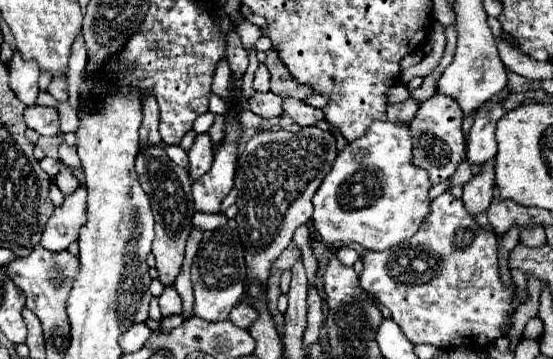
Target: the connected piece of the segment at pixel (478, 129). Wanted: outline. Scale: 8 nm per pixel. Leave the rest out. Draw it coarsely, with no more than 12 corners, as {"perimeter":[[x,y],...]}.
{"perimeter":[[522,94],[478,108],[468,136],[470,166],[496,156],[494,126]]}

